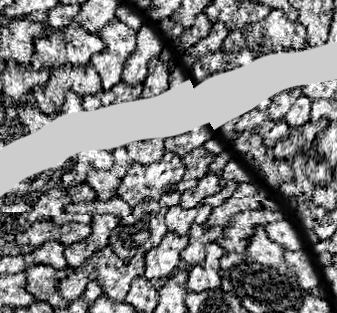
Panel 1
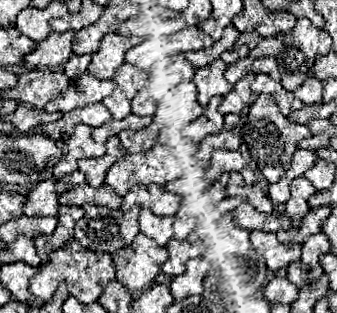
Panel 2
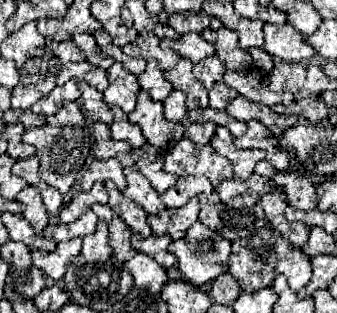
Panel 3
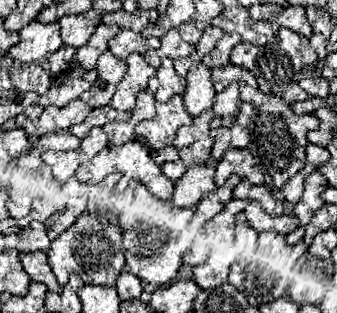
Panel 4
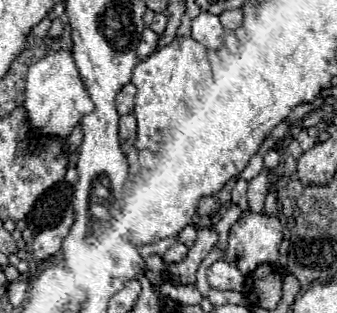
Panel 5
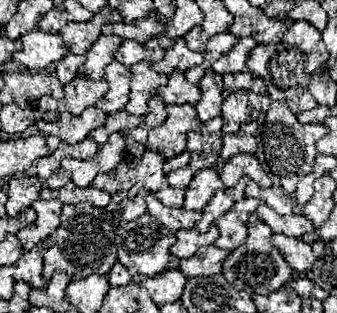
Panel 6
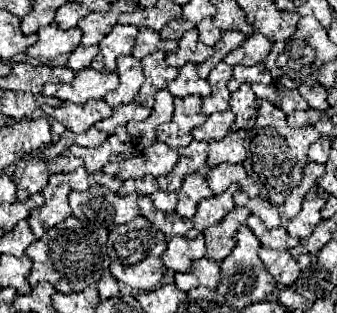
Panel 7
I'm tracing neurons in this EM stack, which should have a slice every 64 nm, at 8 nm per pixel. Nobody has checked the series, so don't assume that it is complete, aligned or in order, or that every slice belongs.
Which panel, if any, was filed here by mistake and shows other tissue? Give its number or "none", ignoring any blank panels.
5

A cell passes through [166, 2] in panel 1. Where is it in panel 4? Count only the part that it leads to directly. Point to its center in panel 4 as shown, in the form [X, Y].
[180, 9]

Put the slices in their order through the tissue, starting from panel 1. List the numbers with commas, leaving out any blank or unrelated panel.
1, 2, 3, 4, 6, 7

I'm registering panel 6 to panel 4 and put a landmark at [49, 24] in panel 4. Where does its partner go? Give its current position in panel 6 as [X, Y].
[48, 32]

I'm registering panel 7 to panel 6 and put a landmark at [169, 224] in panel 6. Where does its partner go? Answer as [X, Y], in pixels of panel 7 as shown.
[161, 230]

